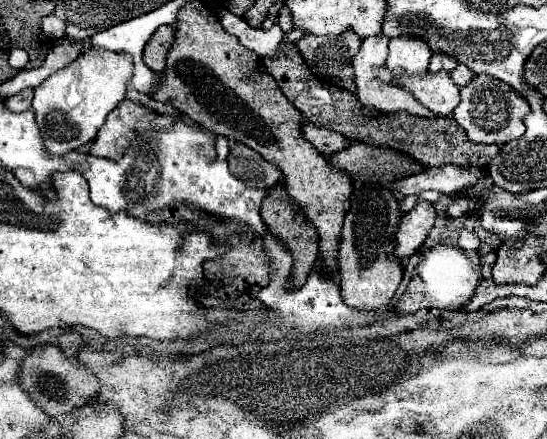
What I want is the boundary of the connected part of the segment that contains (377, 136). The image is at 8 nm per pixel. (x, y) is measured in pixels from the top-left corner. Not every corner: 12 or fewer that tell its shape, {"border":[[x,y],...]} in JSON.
{"border":[[295,44],[265,68],[311,124],[389,146],[423,168],[487,168],[453,118],[385,114],[319,82]]}

